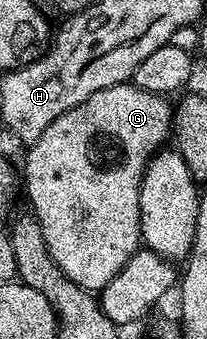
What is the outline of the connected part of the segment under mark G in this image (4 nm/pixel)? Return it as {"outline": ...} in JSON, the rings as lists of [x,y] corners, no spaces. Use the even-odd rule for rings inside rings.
{"outline":[[[123,84],[113,86],[112,88],[104,88],[100,92],[96,92],[92,96],[88,96],[88,100],[84,100],[80,104],[76,104],[76,108],[72,108],[68,112],[64,112],[64,116],[56,116],[56,120],[52,120],[52,124],[48,124],[48,128],[44,128],[44,133],[40,135],[40,140],[29,143],[26,154],[26,178],[24,174],[24,190],[26,186],[26,194],[30,197],[29,209],[37,218],[40,228],[46,237],[48,244],[48,252],[52,256],[52,260],[64,272],[64,276],[68,276],[68,280],[72,280],[80,288],[91,292],[101,292],[105,286],[112,281],[117,274],[126,266],[127,257],[134,253],[138,239],[141,239],[140,232],[140,188],[142,187],[142,171],[149,164],[152,152],[159,149],[158,142],[167,141],[168,138],[168,102],[161,94],[149,94],[144,92],[133,84]]]}

